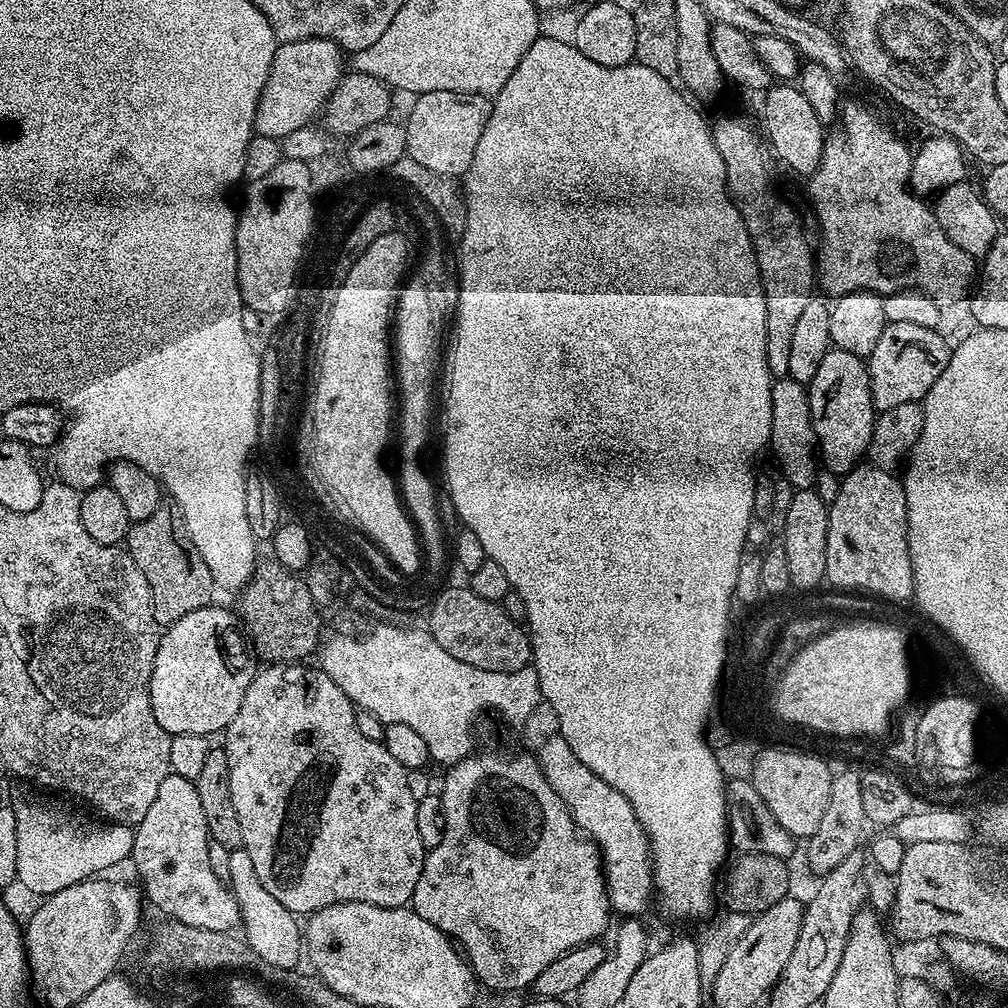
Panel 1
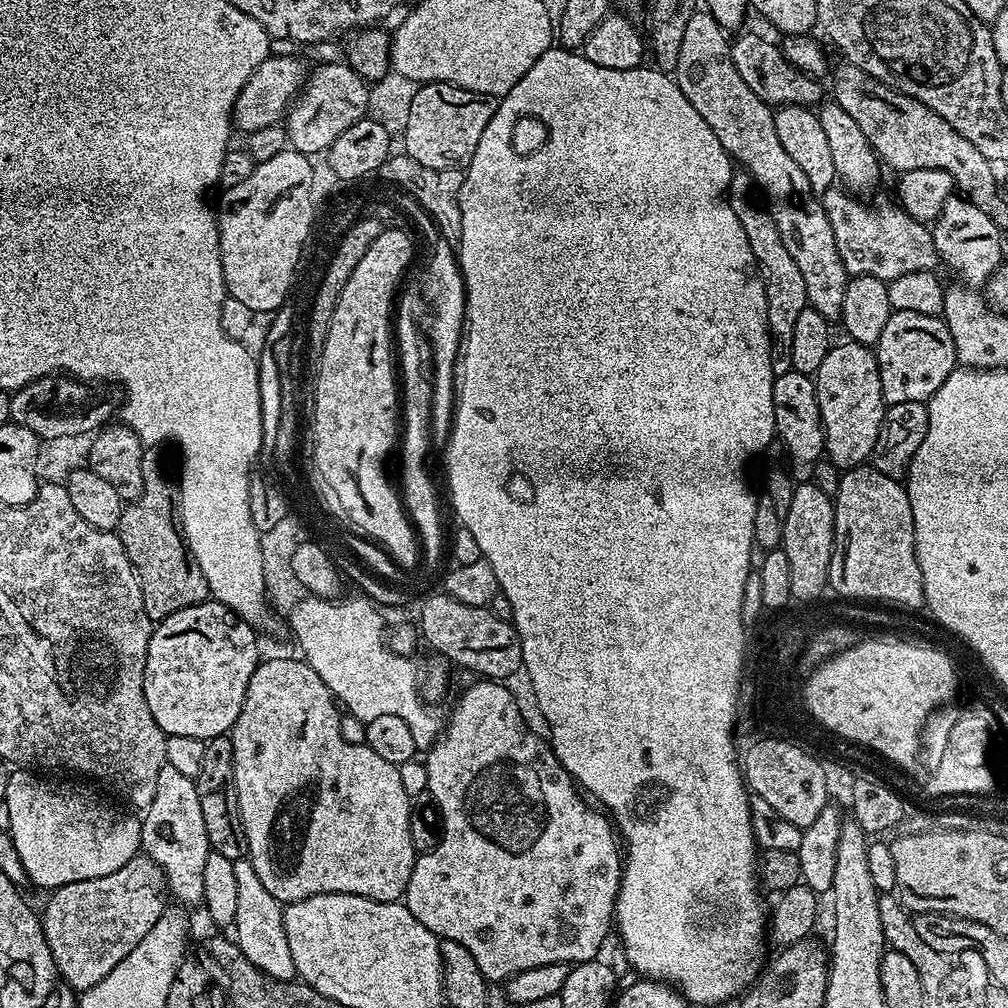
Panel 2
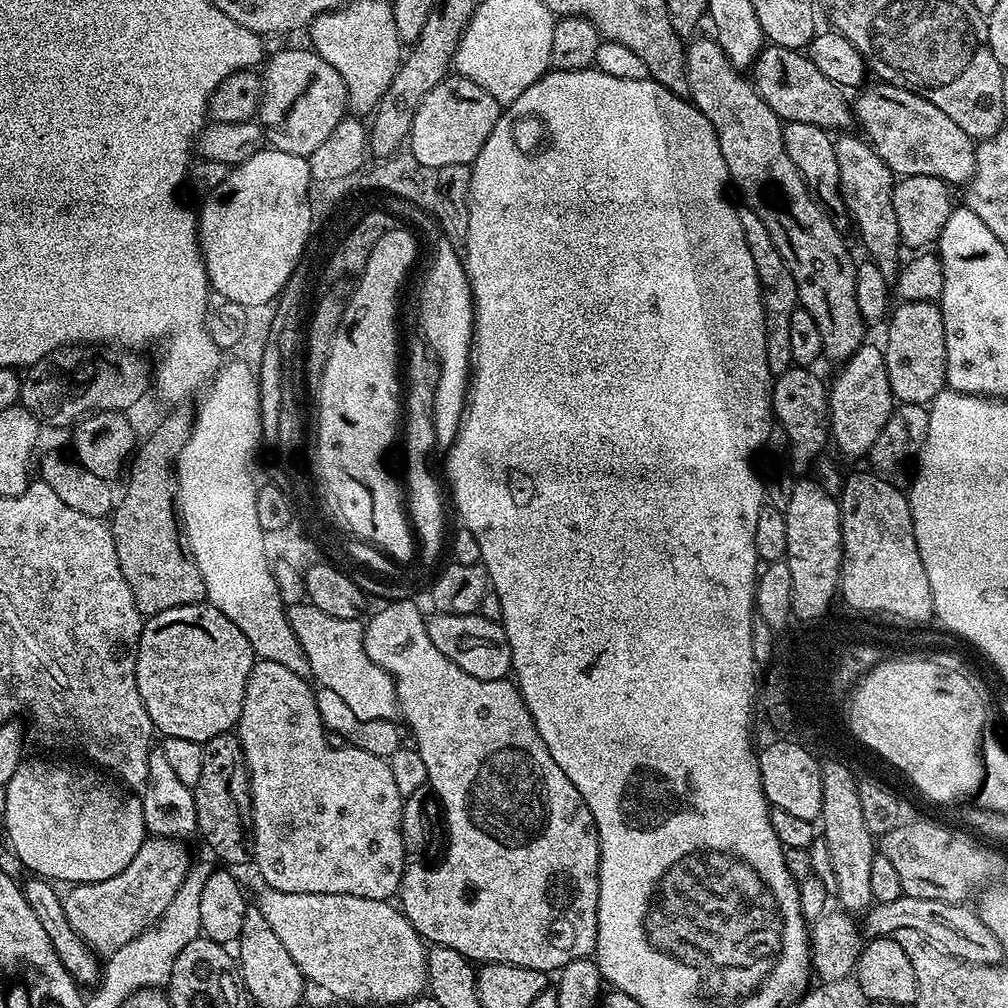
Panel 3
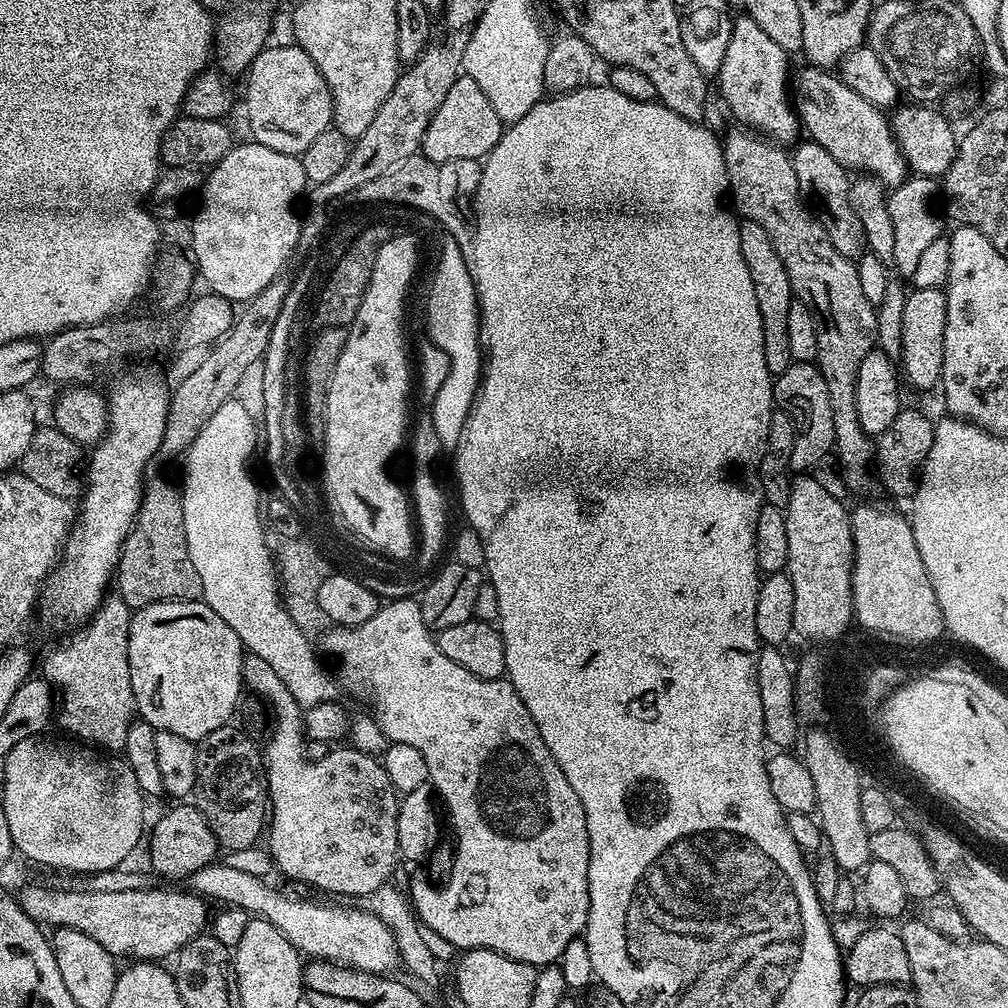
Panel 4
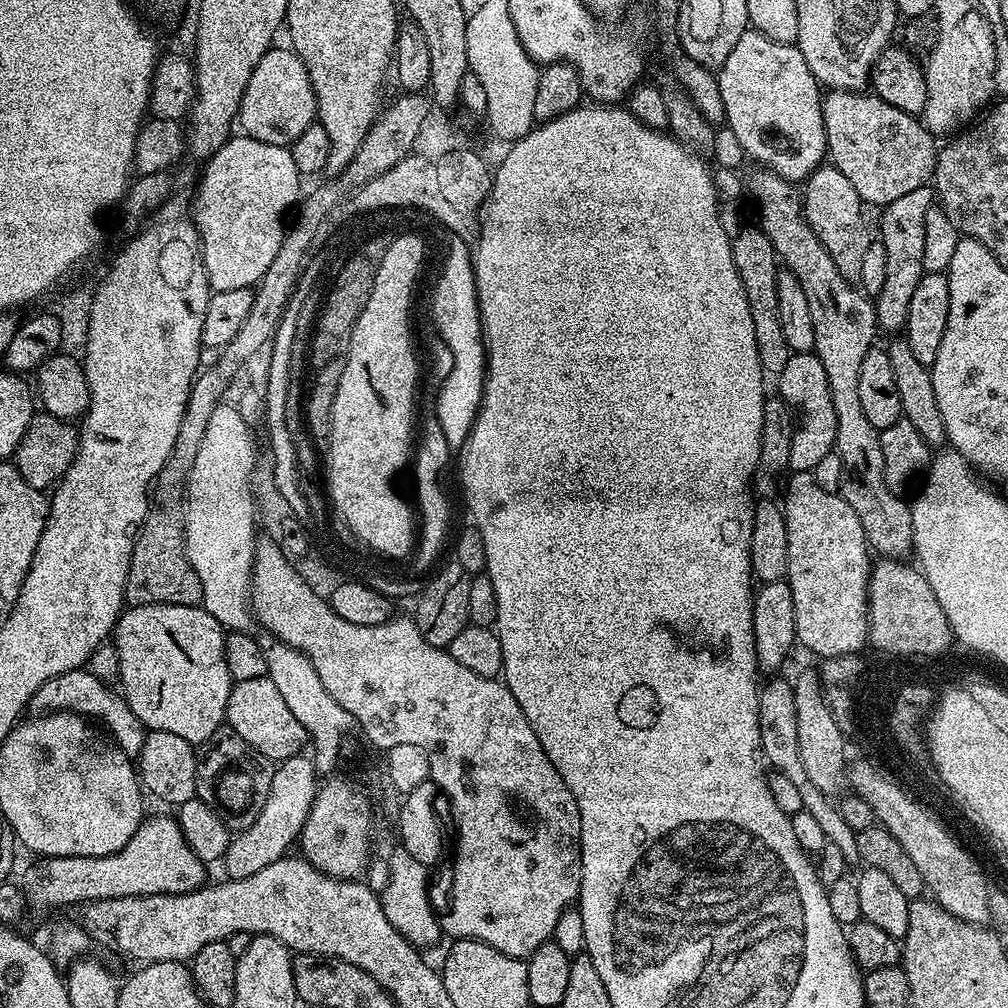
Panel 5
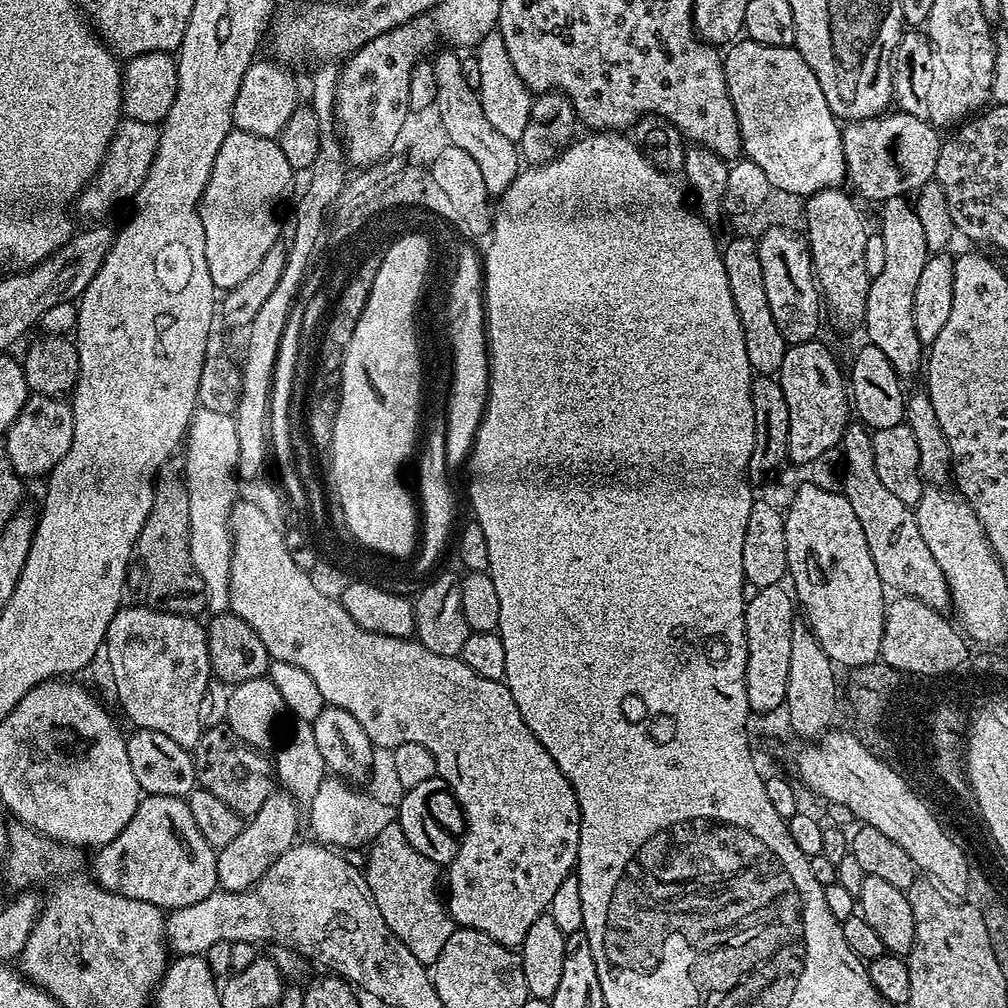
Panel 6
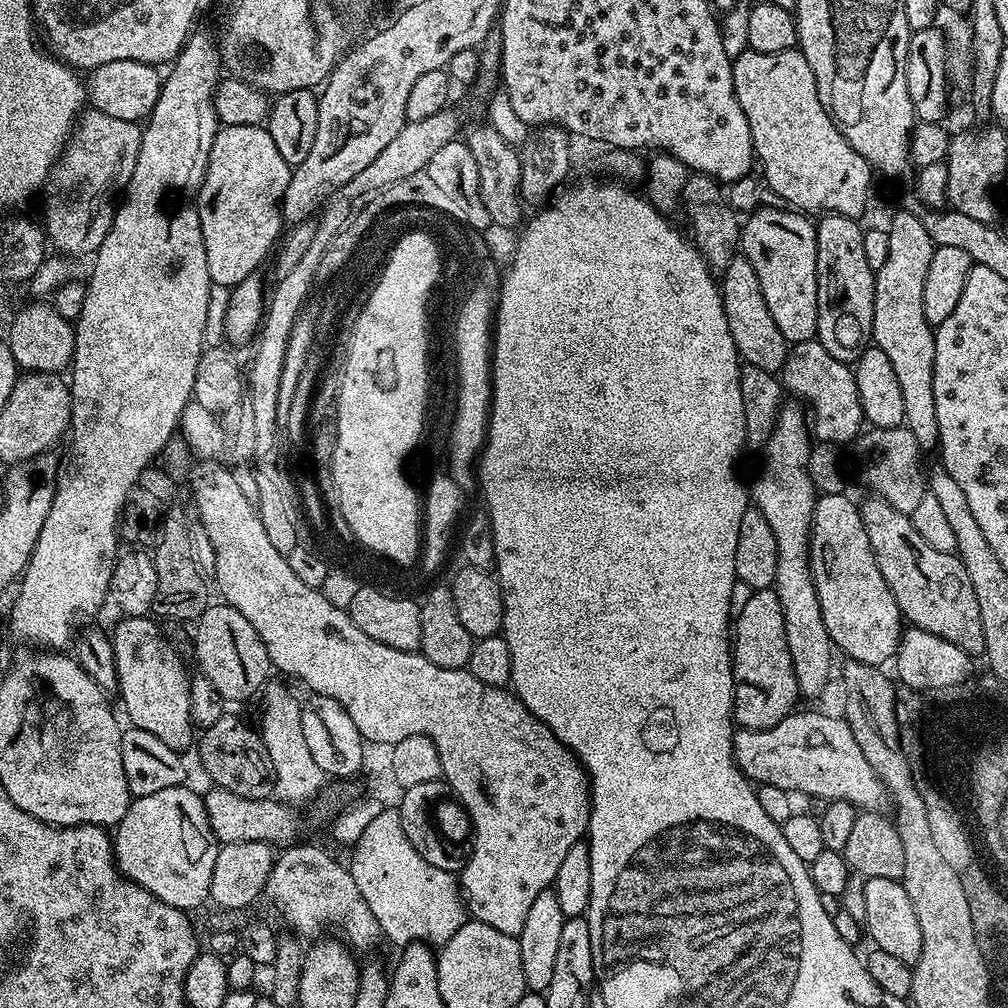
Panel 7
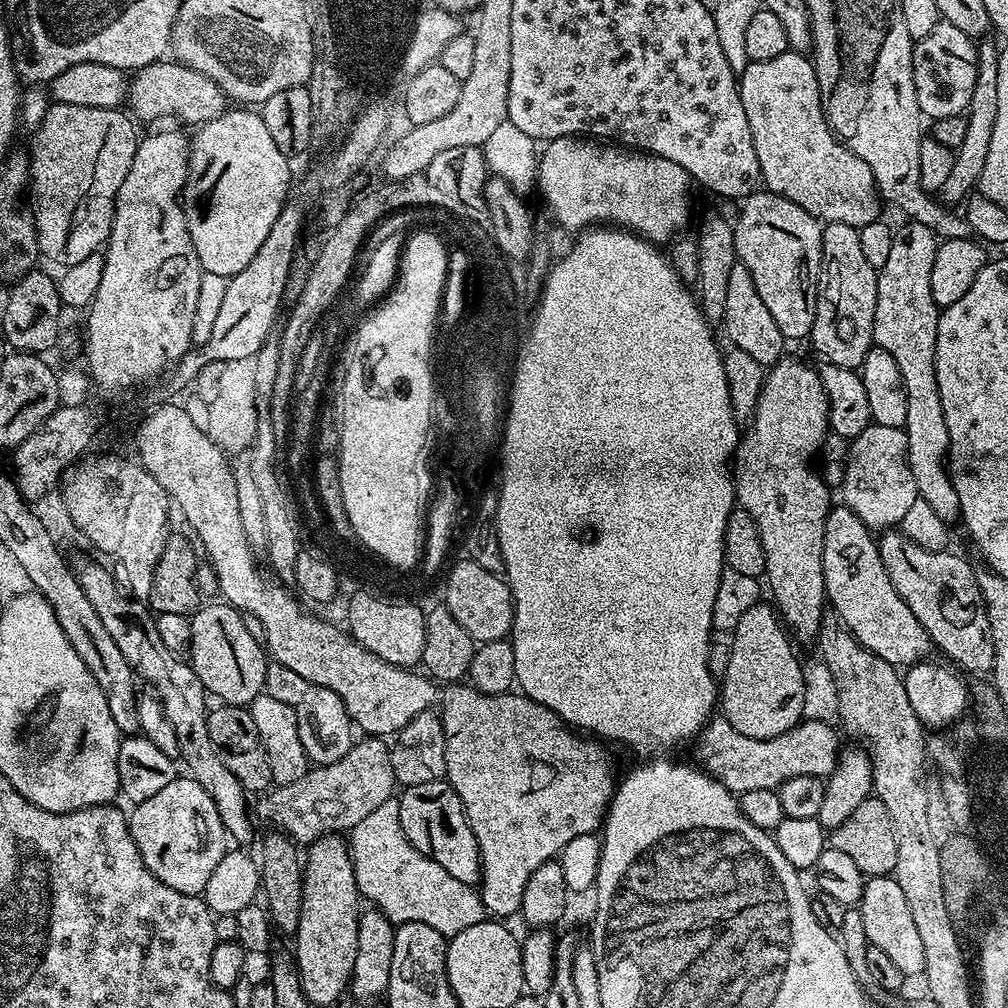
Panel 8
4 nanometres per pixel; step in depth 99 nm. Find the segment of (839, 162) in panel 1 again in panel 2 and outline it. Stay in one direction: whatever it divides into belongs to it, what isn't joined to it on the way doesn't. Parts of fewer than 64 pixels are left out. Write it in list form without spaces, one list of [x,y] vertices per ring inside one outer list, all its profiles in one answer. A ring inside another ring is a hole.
[[[840,186],[830,187],[822,193],[824,213],[830,222],[830,230],[834,230],[834,246],[838,246],[838,254],[846,266],[849,277],[873,276],[887,282],[894,278],[902,278],[902,274],[930,272],[937,267],[935,264],[938,264],[938,257],[934,238],[925,221],[915,220],[910,214],[906,214],[906,210],[896,202],[871,208],[870,205],[863,204],[860,200],[863,199],[849,194]]]

